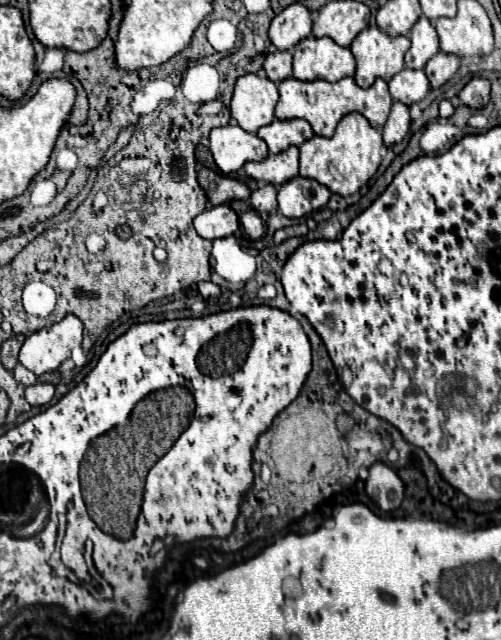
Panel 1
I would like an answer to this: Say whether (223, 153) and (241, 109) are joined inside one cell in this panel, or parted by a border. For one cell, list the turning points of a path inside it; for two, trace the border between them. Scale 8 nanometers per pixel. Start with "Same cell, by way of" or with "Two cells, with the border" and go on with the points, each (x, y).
Two cells, with the border (232, 120), (235, 121), (235, 123), (238, 124), (240, 128), (242, 128), (242, 130), (245, 130), (249, 133), (256, 133)

